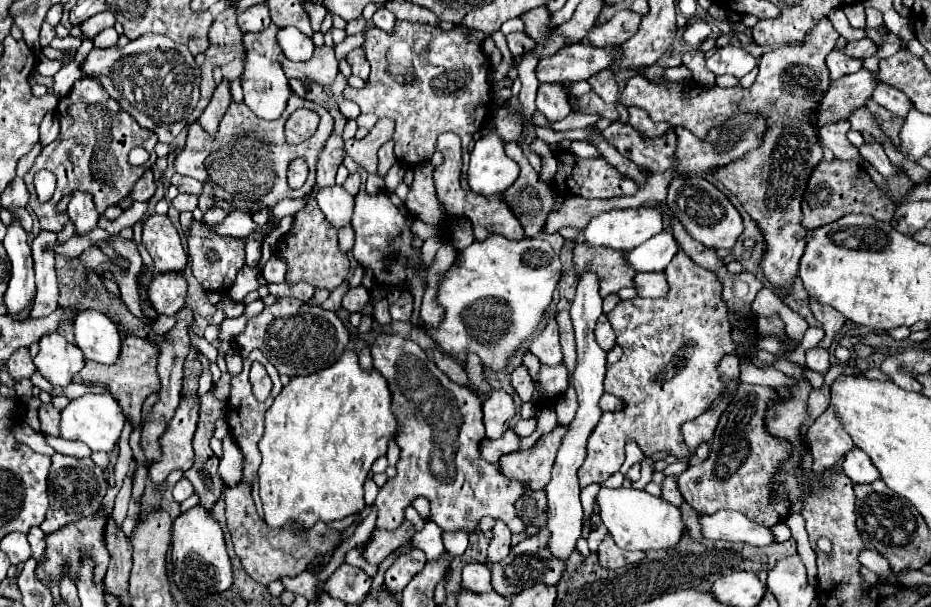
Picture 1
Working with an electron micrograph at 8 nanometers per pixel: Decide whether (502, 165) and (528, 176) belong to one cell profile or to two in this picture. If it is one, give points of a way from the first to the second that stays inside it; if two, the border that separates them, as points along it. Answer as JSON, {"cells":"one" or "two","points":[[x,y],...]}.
{"cells":"two","points":[[502,194],[502,192],[505,192],[513,185],[520,173],[519,164],[505,153],[504,142]]}

